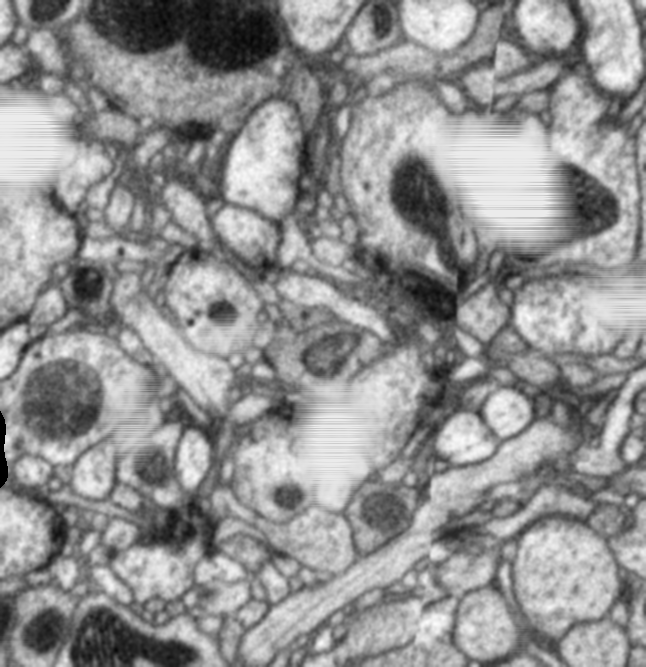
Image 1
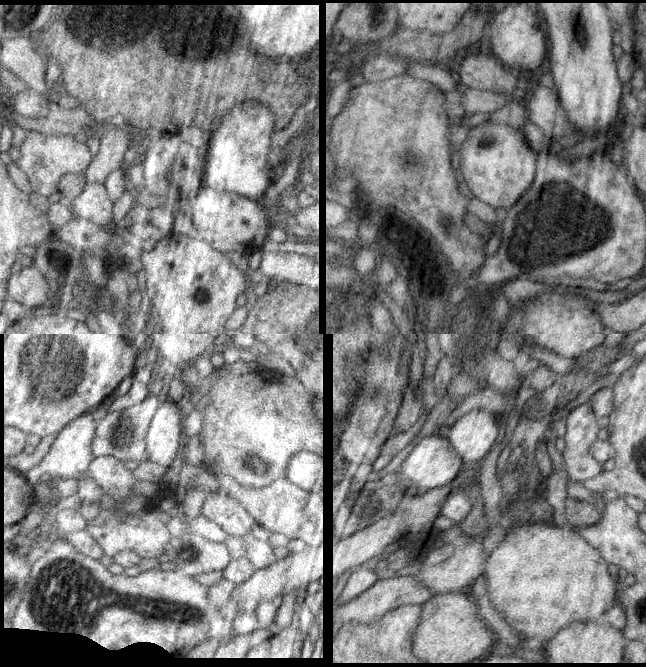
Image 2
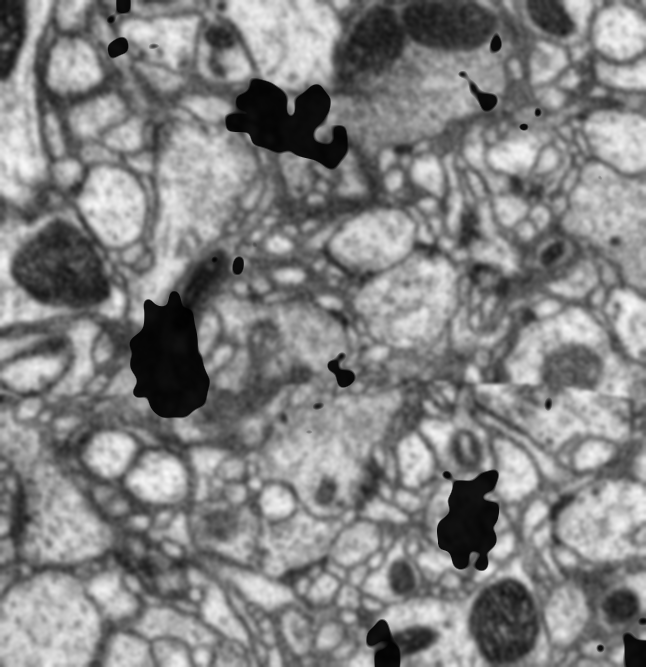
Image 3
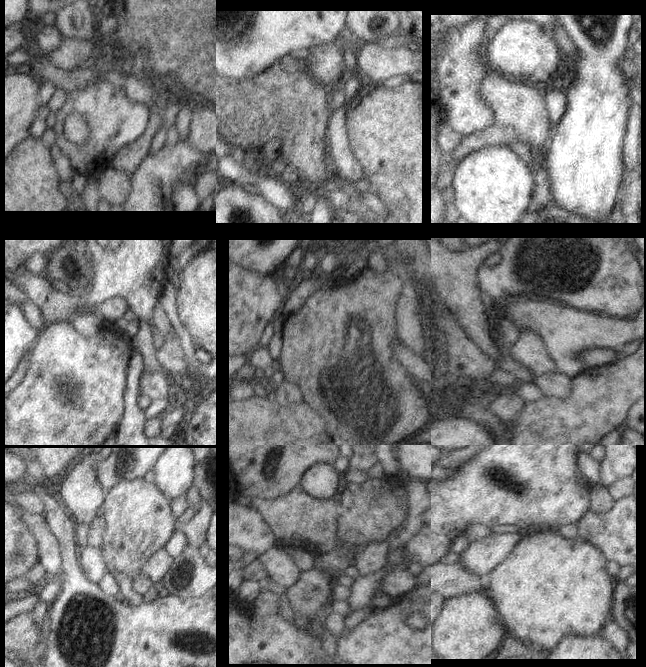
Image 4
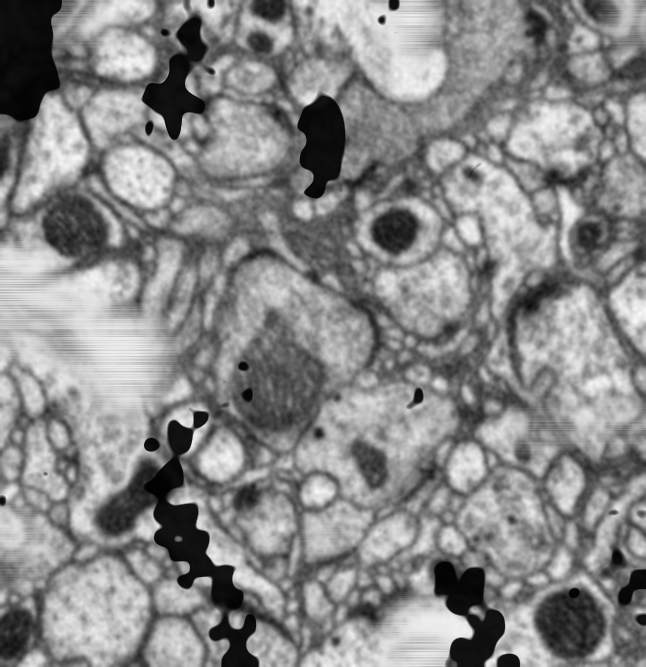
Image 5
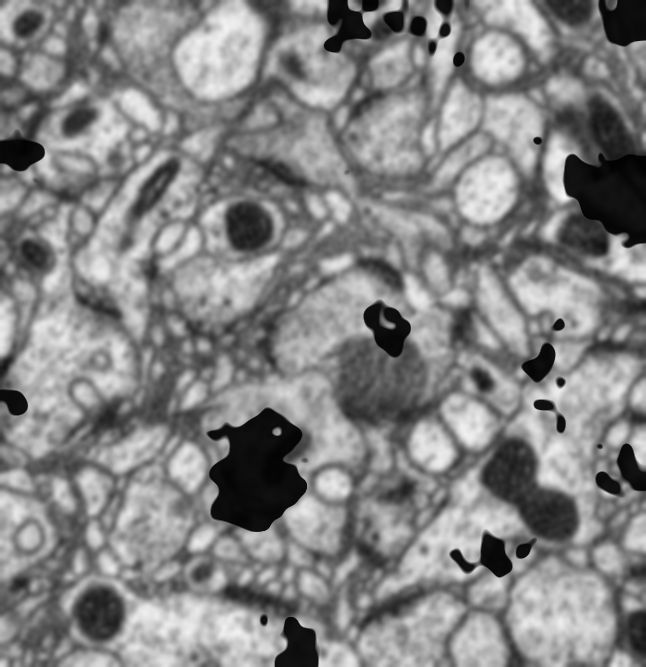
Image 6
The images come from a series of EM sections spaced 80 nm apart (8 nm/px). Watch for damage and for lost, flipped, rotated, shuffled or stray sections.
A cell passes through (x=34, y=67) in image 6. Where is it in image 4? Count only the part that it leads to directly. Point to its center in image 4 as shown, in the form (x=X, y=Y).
(x=74, y=53)

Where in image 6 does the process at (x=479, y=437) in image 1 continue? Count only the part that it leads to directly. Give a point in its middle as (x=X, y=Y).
(x=430, y=445)

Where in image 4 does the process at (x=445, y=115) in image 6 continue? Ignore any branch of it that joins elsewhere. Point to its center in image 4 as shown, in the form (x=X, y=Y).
(x=459, y=72)

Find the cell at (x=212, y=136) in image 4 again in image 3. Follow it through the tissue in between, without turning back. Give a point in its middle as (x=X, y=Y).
(x=425, y=174)

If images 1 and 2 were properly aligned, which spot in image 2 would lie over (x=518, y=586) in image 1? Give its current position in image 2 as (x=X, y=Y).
(x=495, y=588)

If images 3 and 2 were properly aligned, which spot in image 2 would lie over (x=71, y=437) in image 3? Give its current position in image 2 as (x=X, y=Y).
(x=497, y=415)

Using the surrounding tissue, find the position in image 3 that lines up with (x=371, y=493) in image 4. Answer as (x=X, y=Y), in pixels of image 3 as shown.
(x=227, y=519)

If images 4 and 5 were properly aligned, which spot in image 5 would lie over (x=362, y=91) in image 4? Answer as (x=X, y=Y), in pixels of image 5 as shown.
(x=273, y=108)

